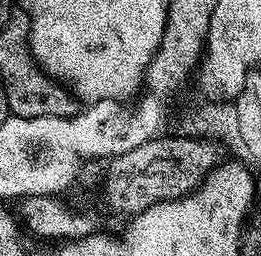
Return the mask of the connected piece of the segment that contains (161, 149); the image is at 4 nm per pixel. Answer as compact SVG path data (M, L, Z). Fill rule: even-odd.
M159 136L148 144L140 144L140 148L132 148L132 152L124 152L109 163L101 181L100 193L112 213L133 216L144 212L152 204L182 198L195 190L220 161L217 141L201 136L166 137Z

